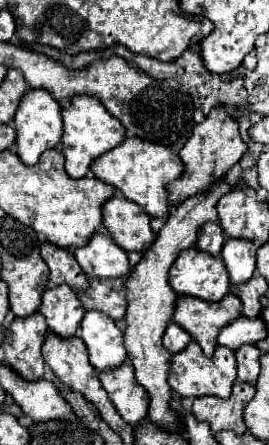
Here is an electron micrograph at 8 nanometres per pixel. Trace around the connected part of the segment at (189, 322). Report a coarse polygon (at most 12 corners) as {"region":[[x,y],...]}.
{"region":[[179,296],[173,320],[213,356],[219,330],[241,316],[241,300]]}

